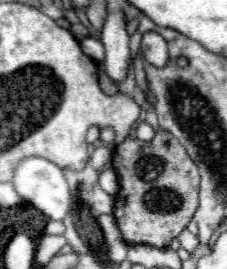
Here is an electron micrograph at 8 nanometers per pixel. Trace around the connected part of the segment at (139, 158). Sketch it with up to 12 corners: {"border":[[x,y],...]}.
{"border":[[165,129],[115,147],[123,241],[167,249],[199,171]]}

